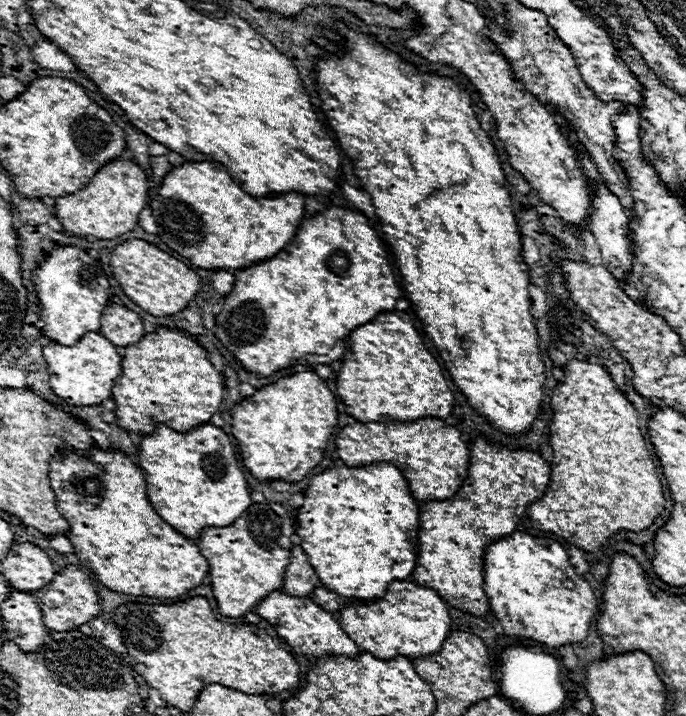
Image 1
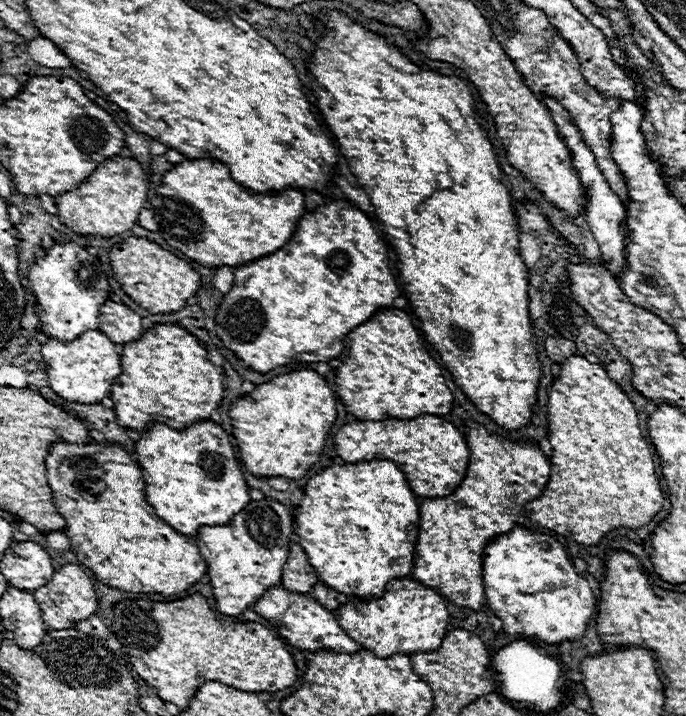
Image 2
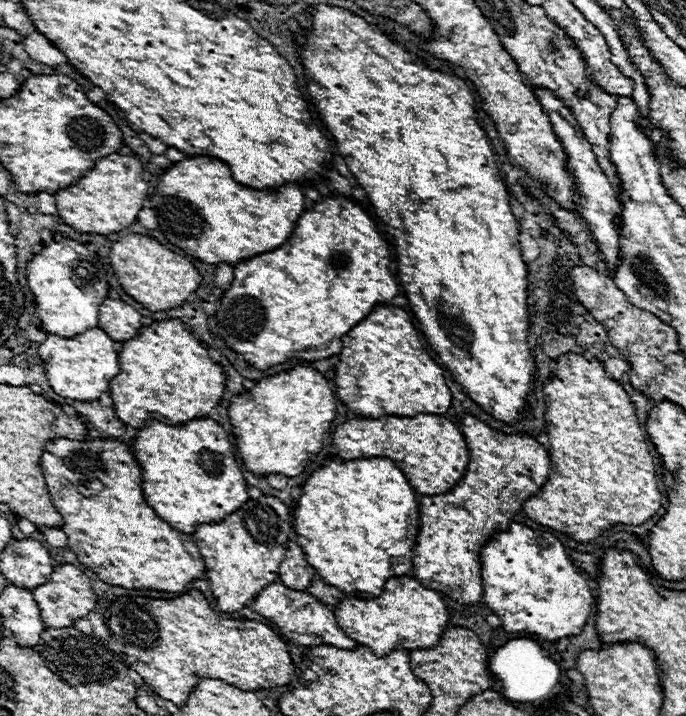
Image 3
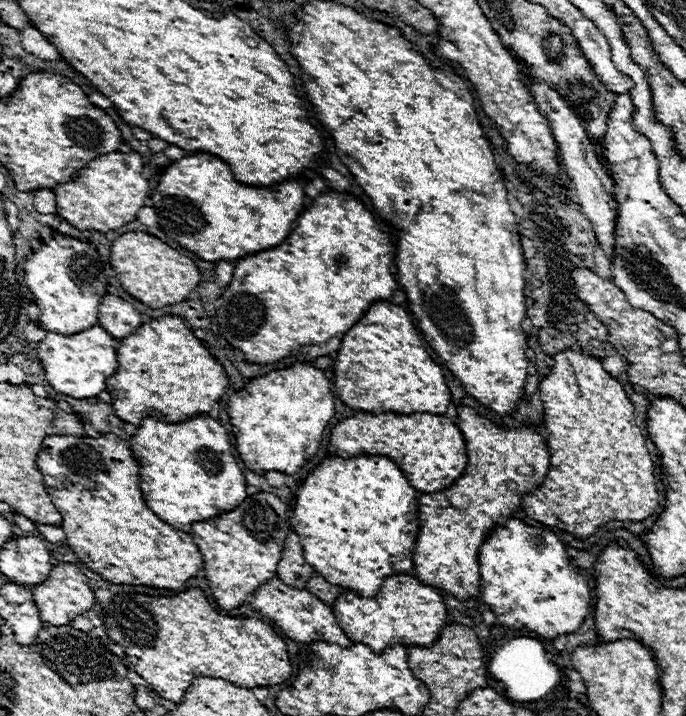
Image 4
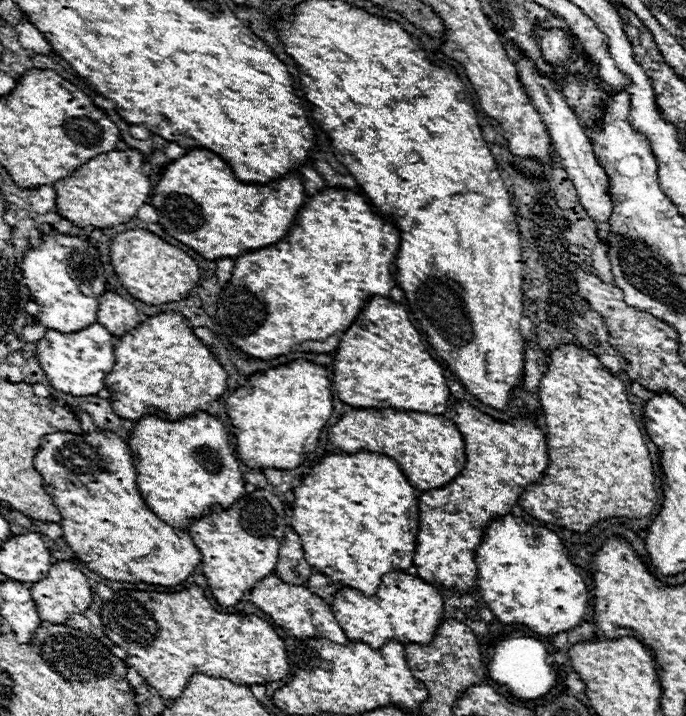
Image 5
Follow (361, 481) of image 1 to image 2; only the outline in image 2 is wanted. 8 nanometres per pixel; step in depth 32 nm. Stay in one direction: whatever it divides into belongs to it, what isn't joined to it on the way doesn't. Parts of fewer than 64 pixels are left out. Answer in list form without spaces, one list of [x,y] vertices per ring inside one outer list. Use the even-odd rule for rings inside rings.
[[[388,460],[332,464],[308,480],[304,498],[294,510],[294,526],[300,538],[298,544],[304,548],[310,566],[314,566],[318,578],[326,586],[346,596],[374,600],[384,594],[384,586],[392,578],[408,576],[414,566],[414,546],[418,538],[418,500],[404,474]]]

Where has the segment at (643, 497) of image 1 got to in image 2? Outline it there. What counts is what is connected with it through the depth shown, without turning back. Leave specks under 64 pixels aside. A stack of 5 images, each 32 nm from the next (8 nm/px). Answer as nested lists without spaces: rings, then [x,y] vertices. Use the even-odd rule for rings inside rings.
[[[570,356],[570,358],[564,358],[560,362],[560,376],[546,388],[548,392],[548,440],[552,444],[552,458],[550,458],[550,466],[552,466],[552,474],[548,478],[548,484],[546,488],[542,490],[542,494],[534,500],[530,500],[526,506],[524,506],[524,512],[528,514],[528,518],[538,527],[552,530],[552,532],[558,532],[562,536],[566,536],[568,540],[574,540],[582,546],[592,546],[596,544],[604,534],[608,534],[612,528],[618,528],[618,526],[626,526],[626,528],[640,528],[644,524],[648,524],[654,514],[662,508],[662,502],[664,502],[664,496],[660,492],[660,486],[658,486],[658,478],[654,474],[654,462],[652,462],[652,454],[648,450],[648,444],[640,432],[640,426],[638,426],[638,414],[628,398],[628,394],[608,378],[606,370],[600,366],[600,364],[594,364],[594,362],[588,362],[586,358],[582,356]]]

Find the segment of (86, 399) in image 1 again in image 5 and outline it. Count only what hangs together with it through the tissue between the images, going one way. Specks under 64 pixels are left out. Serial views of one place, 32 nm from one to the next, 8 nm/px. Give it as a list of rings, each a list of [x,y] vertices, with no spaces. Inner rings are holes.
[[[98,322],[78,330],[78,332],[58,332],[46,330],[44,338],[36,342],[36,358],[50,382],[60,392],[72,396],[92,396],[104,388],[104,376],[114,366],[114,344],[116,338],[106,332]]]

